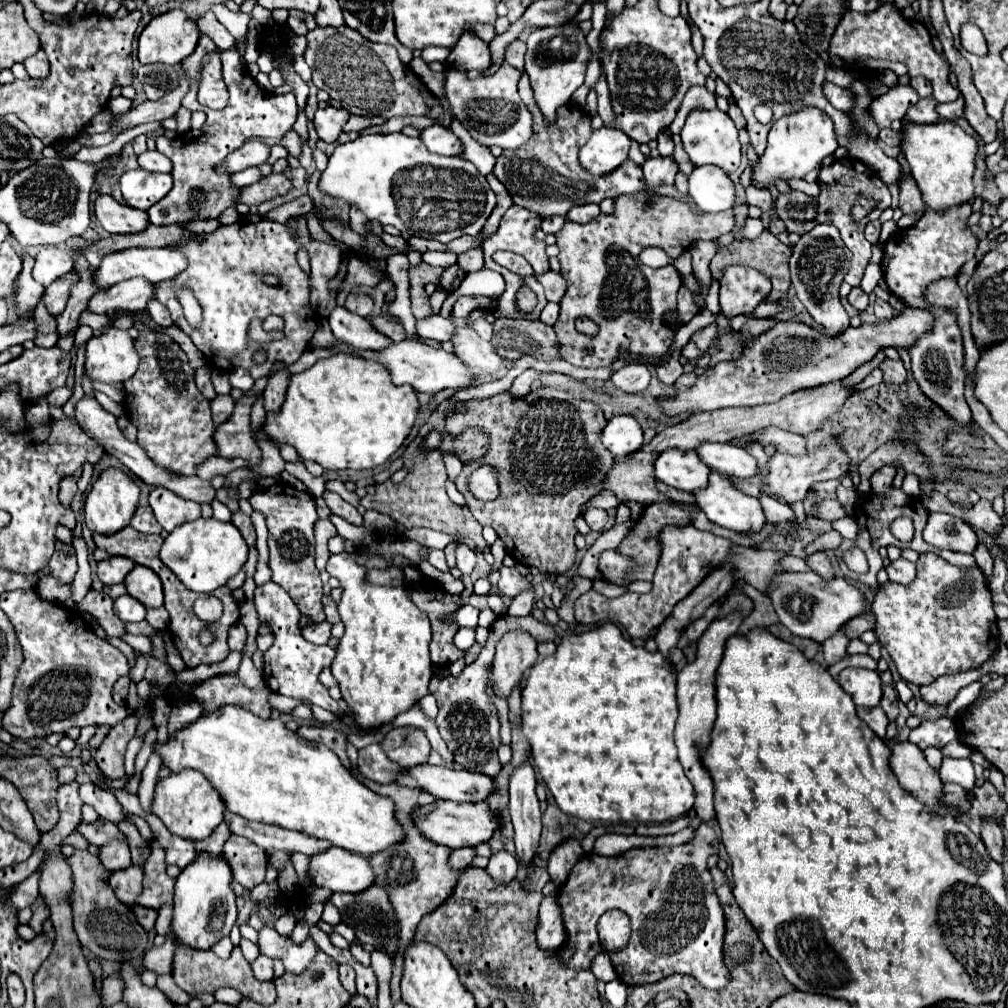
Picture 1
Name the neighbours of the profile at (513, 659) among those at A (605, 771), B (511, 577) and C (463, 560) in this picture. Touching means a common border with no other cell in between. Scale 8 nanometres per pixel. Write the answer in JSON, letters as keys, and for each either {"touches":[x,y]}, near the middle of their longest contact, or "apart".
{"A":{"touches":[528,670]},"B":"apart","C":"apart"}

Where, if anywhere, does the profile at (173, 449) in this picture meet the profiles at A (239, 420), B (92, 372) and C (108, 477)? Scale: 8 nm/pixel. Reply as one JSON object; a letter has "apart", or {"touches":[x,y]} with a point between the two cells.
{"A":{"touches":[213,441]},"B":{"touches":[138,361]},"C":"apart"}

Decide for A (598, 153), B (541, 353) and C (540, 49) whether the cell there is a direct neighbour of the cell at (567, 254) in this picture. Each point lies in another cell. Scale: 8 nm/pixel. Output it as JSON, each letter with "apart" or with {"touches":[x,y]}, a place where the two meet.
{"A":"apart","B":{"touches":[558,341]},"C":"apart"}

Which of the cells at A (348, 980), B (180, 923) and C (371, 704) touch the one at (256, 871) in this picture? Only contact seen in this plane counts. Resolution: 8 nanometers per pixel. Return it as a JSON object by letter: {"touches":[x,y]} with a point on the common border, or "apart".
{"A":"apart","B":{"touches":[230,866]},"C":"apart"}

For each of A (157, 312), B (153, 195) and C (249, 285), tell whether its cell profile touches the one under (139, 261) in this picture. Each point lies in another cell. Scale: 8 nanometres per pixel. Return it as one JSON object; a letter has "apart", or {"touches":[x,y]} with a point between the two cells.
{"A":"apart","B":"apart","C":{"touches":[177,273]}}

